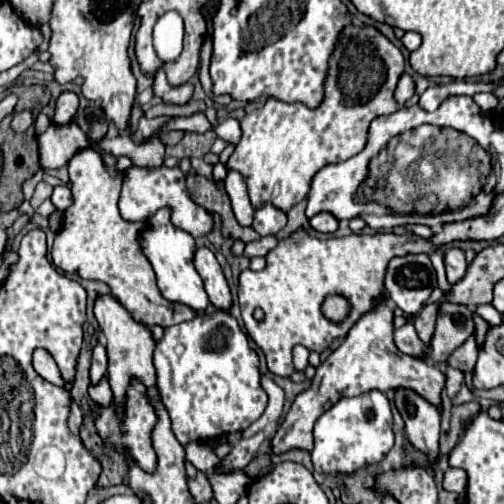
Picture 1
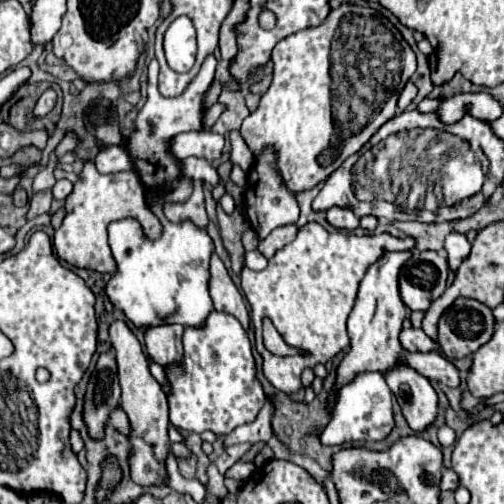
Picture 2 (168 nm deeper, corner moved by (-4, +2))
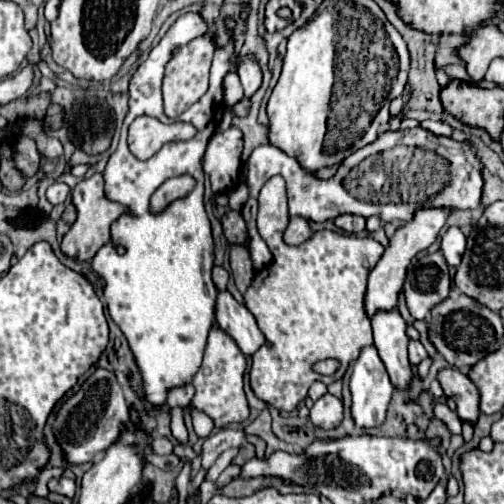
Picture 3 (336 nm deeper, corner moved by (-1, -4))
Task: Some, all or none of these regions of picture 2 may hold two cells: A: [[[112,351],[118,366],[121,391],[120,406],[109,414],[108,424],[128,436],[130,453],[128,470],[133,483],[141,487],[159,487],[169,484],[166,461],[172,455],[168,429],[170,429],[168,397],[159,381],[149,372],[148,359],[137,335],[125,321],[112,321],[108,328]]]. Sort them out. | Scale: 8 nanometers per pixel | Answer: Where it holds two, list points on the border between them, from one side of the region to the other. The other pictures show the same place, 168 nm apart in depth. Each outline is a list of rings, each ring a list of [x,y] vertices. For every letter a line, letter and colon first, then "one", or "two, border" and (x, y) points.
A: two, border (120, 406), (128, 421), (128, 435)

